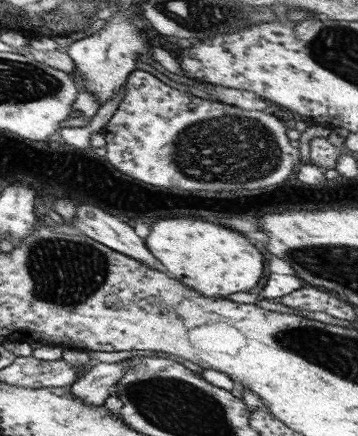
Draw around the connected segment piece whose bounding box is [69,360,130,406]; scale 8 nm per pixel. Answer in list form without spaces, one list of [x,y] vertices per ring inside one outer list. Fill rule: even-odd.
[[[126,360],[115,363],[92,362],[86,372],[70,384],[70,392],[85,404],[101,406],[109,396],[109,386],[114,386],[129,365]]]

